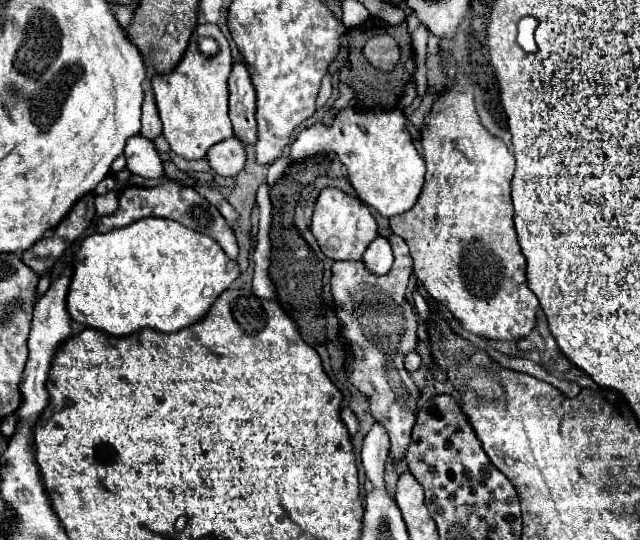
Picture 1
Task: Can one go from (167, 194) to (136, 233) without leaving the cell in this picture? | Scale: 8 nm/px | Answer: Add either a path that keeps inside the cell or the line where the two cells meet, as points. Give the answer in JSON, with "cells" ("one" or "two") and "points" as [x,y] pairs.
{"cells":"two","points":[[96,232],[108,233],[112,229],[131,225],[134,221],[139,221],[146,217],[159,217],[177,221],[184,225],[184,227],[205,235]]}

